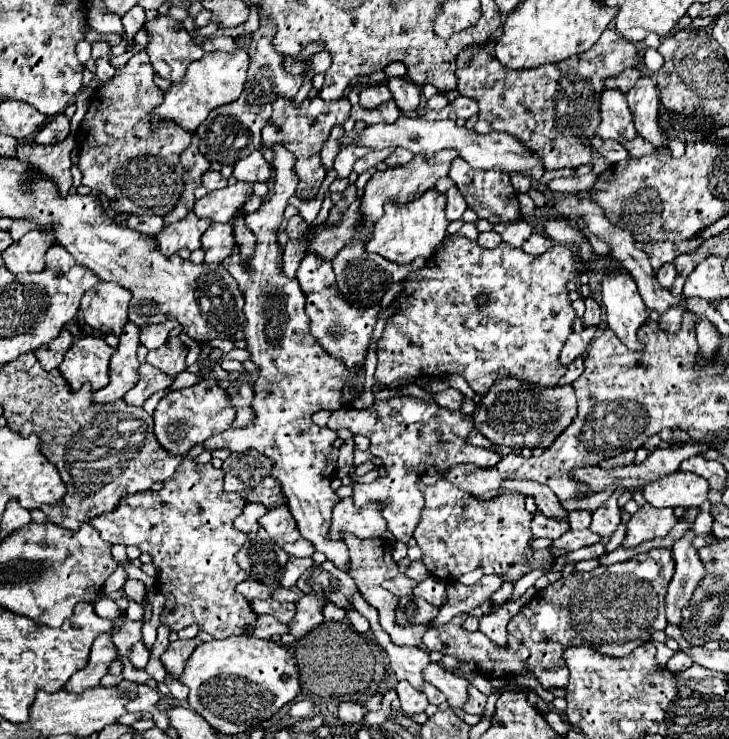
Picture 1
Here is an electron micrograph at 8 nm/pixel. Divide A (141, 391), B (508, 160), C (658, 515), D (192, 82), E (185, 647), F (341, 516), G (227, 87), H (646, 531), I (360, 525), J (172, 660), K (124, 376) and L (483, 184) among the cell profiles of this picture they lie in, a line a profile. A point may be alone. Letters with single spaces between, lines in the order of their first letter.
A
B
C H
D G
E J
F I
K
L

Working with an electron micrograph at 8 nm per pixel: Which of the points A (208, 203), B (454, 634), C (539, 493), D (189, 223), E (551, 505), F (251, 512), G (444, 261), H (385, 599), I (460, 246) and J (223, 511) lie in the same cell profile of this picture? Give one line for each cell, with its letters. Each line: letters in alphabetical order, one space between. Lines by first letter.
A
B
C E
D
F
G I
H
J

